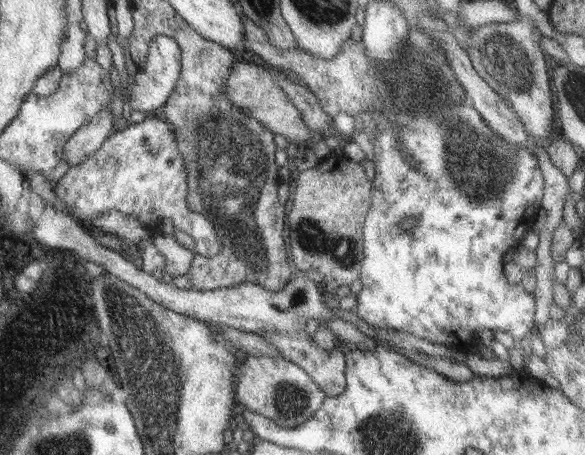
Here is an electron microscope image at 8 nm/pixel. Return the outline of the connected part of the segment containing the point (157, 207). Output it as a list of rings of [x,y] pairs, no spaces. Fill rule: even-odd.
[[[153,114],[141,123],[132,122],[125,129],[113,133],[99,150],[84,159],[83,163],[70,167],[65,176],[56,183],[57,197],[61,201],[65,201],[68,212],[76,215],[82,221],[93,219],[111,209],[121,211],[131,218],[137,218],[143,226],[150,229],[157,229],[166,219],[171,219],[175,231],[181,230],[193,238],[195,256],[213,258],[221,250],[220,238],[215,233],[213,223],[204,215],[191,211],[187,205],[186,162],[179,152],[174,126],[172,123],[157,119]]]

